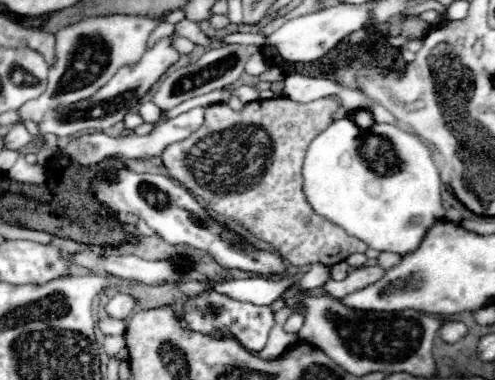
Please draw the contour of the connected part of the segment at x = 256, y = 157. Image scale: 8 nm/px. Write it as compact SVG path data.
M274 97L266 101L246 103L240 111L230 109L226 103L208 105L202 127L188 139L164 149L164 167L168 169L168 175L172 175L172 179L190 189L210 211L214 211L218 217L232 219L244 225L260 241L270 243L272 249L278 255L286 257L290 265L322 263L330 267L338 261L344 261L352 253L364 253L368 249L364 241L358 241L344 229L338 229L338 225L334 225L332 221L326 221L326 217L314 213L302 189L302 161L306 149L312 139L334 121L336 109L338 103L332 97L324 97L312 103L296 103L288 97Z

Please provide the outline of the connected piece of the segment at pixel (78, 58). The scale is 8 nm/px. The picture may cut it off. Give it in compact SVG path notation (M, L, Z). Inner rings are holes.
M112 15L112 17L90 17L64 27L56 33L56 63L48 75L48 89L34 101L20 107L20 121L42 121L44 113L60 105L70 105L92 97L102 85L106 85L122 65L136 63L146 51L146 39L160 19Z

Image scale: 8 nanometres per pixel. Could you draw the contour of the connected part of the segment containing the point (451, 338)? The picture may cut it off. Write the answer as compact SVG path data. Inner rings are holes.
M448 321L440 327L440 337L446 341L446 343L456 343L460 341L464 335L466 335L466 325L460 323L460 321Z

